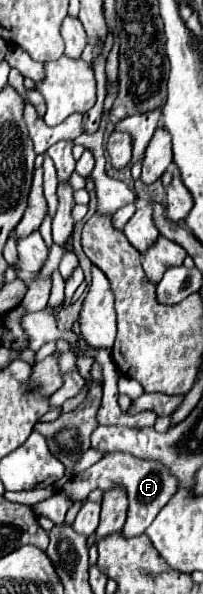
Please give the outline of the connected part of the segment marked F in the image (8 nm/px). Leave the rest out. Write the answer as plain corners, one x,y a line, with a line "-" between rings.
106,455
96,465
88,467
84,473
74,475
64,483
66,493
74,501
86,500
89,493
95,489
110,491
114,487
122,487
128,495
128,519
122,529
122,535
126,539
132,539
142,535
150,527
158,511
168,503
170,495
174,493
176,483
174,483
174,477
166,471
166,467
162,467
162,463
142,463
132,455

